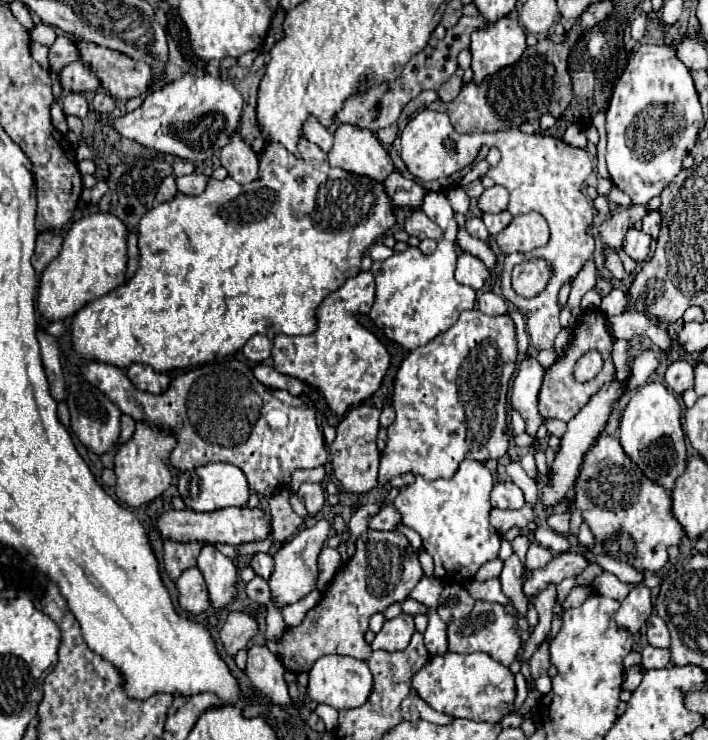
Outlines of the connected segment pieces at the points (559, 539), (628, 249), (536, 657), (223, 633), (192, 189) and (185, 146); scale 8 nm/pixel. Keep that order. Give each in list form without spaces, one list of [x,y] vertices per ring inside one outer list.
[[[537,527],[537,529],[533,531],[533,535],[535,535],[535,539],[537,539],[545,549],[549,549],[549,551],[553,551],[553,553],[565,553],[565,551],[569,549],[567,537],[559,535],[559,533],[551,531],[551,529],[541,529],[541,527]]]
[[[633,227],[633,229],[629,229],[627,235],[625,235],[623,251],[625,251],[633,261],[641,263],[641,261],[645,261],[647,255],[649,255],[649,245],[651,245],[651,237]]]
[[[547,635],[547,639],[537,647],[537,651],[533,653],[531,661],[529,661],[529,667],[531,667],[531,673],[533,673],[533,679],[537,679],[539,675],[547,675],[547,669],[549,669],[549,647],[551,647],[551,641],[553,637]]]
[[[231,613],[227,623],[219,631],[219,639],[229,657],[235,657],[237,651],[245,649],[249,639],[257,633],[257,621],[247,613]]]
[[[195,173],[175,179],[177,191],[183,193],[183,195],[199,195],[199,193],[203,193],[207,181],[209,181],[209,177],[205,177],[205,175],[195,175]]]
[[[183,75],[177,81],[163,81],[163,85],[153,89],[145,97],[143,105],[133,113],[117,119],[109,117],[105,123],[119,131],[119,135],[129,137],[149,149],[191,159],[191,163],[201,163],[211,159],[223,149],[223,145],[227,145],[227,141],[231,141],[231,135],[241,125],[241,109],[243,97],[233,83],[213,75]]]

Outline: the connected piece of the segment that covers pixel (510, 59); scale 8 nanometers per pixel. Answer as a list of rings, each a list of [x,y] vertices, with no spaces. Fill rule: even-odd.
[[[503,17],[485,31],[475,31],[471,35],[471,69],[475,85],[487,75],[519,61],[525,47],[525,31],[517,17]]]

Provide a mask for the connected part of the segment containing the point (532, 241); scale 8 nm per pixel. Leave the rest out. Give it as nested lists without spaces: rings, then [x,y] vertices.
[[[525,213],[513,217],[513,221],[495,237],[499,249],[509,253],[529,253],[549,241],[549,227],[541,213]]]

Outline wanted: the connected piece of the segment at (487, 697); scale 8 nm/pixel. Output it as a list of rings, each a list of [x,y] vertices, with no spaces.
[[[447,651],[443,655],[429,657],[423,669],[419,669],[415,677],[411,677],[411,687],[435,711],[447,713],[457,719],[461,717],[471,721],[499,723],[515,709],[515,677],[505,665],[491,659],[487,653],[459,655]]]

